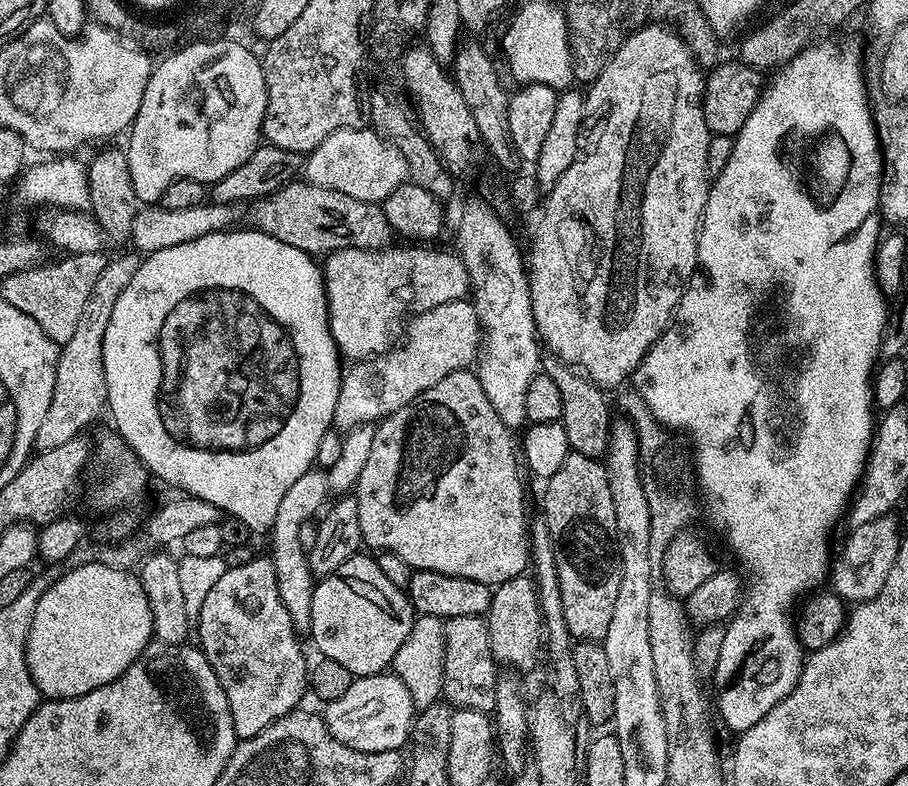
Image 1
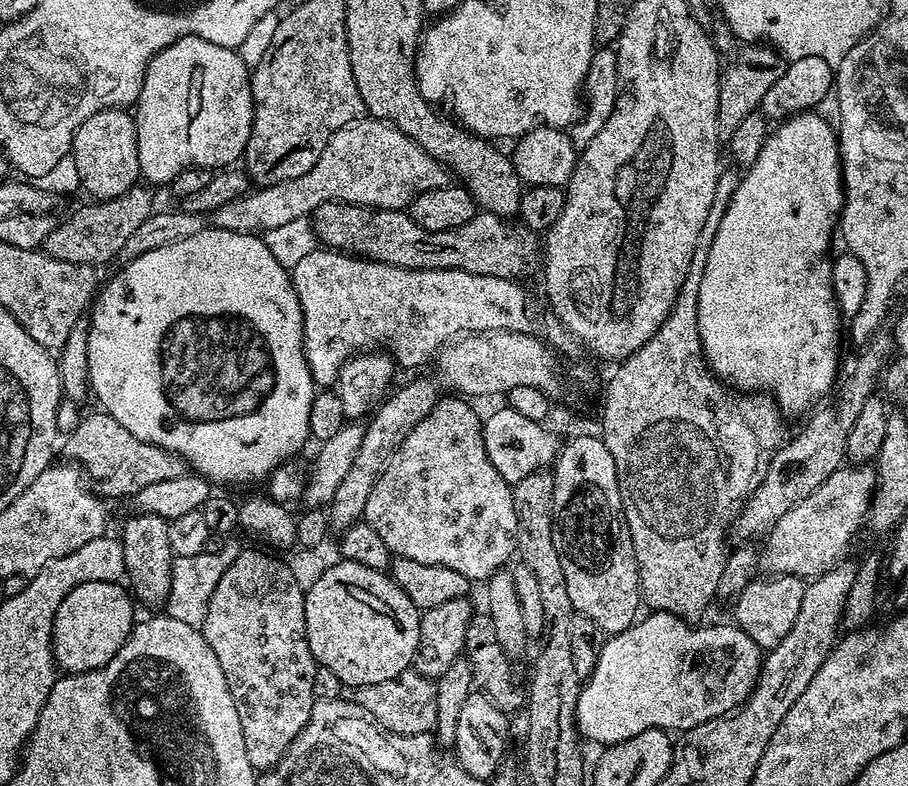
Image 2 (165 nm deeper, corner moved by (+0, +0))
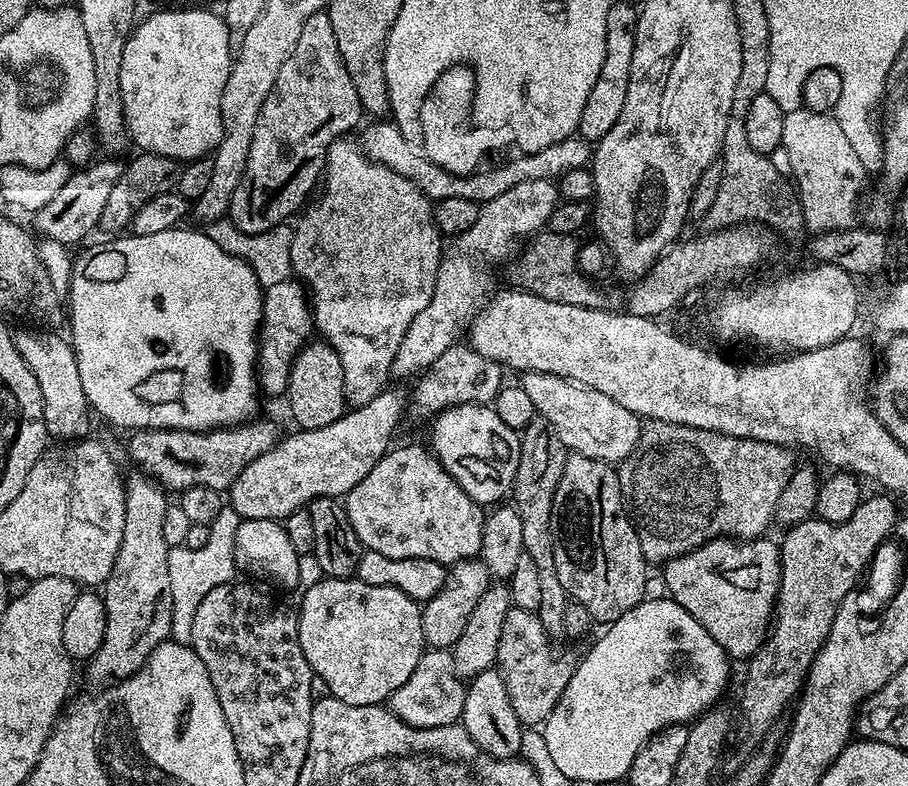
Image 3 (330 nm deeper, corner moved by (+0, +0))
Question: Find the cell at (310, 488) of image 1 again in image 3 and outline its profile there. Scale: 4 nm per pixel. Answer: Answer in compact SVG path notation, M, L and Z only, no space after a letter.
M535 180L534 182L518 182L518 186L510 186L506 194L498 194L498 198L485 200L480 204L478 222L470 226L462 234L451 237L443 249L439 272L436 275L436 286L426 310L418 314L418 318L410 324L402 343L398 346L398 353L392 363L392 376L400 378L415 377L418 373L427 371L427 368L438 360L450 348L457 343L461 336L467 331L472 319L484 309L488 301L492 299L497 291L496 276L492 268L507 265L517 255L516 236L521 242L545 231L548 220L554 214L557 205L561 203L562 197L559 187L551 180Z

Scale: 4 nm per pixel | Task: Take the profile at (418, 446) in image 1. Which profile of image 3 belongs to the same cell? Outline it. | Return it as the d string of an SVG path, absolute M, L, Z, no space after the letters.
M408 444L405 448L395 448L385 452L384 457L374 466L374 470L370 470L370 474L366 474L366 478L362 478L362 482L358 482L358 486L354 486L354 490L350 490L347 496L343 497L342 503L350 518L350 526L354 526L354 534L358 534L361 545L367 551L386 554L386 558L430 558L445 566L457 564L459 560L471 560L479 557L482 534L484 533L485 509L474 503L470 494L466 494L466 490L462 490L462 486L458 486L458 482L454 482L452 475L442 467L439 460L427 447L424 449L419 448L416 444Z

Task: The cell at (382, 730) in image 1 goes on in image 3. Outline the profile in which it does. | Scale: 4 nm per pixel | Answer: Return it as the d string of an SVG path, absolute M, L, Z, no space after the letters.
M447 648L425 650L414 674L394 690L386 704L402 722L415 728L437 728L457 723L464 714L465 681L456 673L454 658Z

